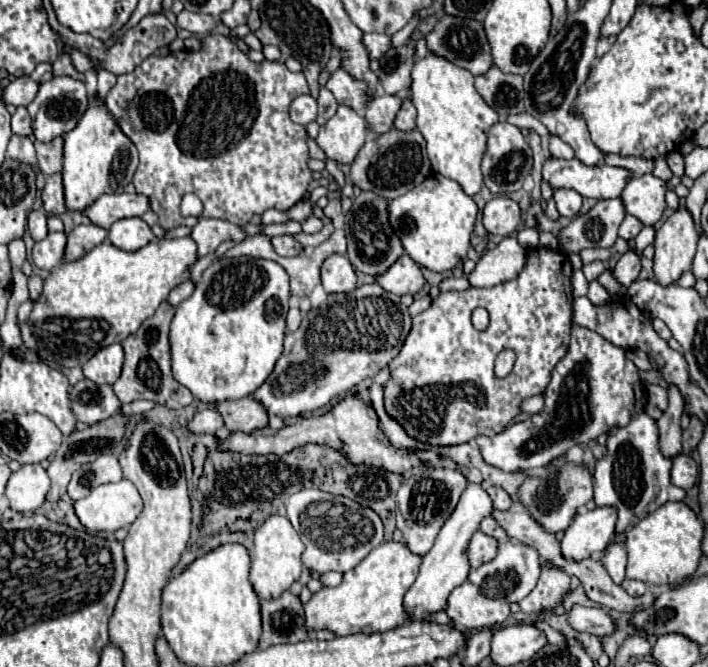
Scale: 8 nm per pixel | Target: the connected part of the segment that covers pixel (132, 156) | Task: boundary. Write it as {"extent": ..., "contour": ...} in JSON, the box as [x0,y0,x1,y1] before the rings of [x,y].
{"extent":[63,98,139,212],"contour":[[[93,98],[85,116],[63,138],[63,188],[69,212],[83,212],[101,194],[119,194],[131,182],[139,162],[137,148],[119,130],[113,116],[105,110],[103,100]]]}

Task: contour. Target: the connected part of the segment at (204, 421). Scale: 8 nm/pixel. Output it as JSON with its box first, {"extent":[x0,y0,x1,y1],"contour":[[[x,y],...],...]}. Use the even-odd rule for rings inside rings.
{"extent":[187,408,223,434],"contour":[[[205,408],[193,416],[193,420],[187,424],[187,430],[193,434],[215,434],[223,426],[221,414],[215,408]]]}

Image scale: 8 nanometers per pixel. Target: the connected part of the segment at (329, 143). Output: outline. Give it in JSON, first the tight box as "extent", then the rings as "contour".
{"extent":[317,106,367,164],"contour":[[[339,106],[337,114],[319,130],[317,142],[337,164],[351,164],[367,140],[365,118],[349,106]]]}

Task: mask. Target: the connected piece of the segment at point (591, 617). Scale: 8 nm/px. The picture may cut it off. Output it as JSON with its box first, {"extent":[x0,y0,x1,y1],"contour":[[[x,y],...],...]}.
{"extent":[569,606,617,638],"contour":[[[573,606],[569,612],[569,622],[577,632],[587,632],[599,638],[611,636],[617,630],[617,624],[609,616],[605,608],[583,608],[583,606]]]}

